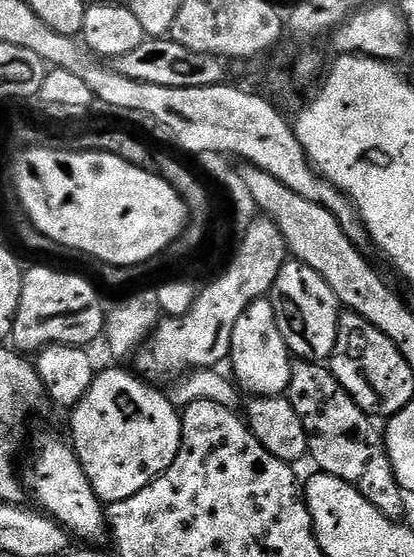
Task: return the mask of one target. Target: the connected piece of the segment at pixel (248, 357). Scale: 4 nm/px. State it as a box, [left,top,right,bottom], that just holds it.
[229,298,293,399]

